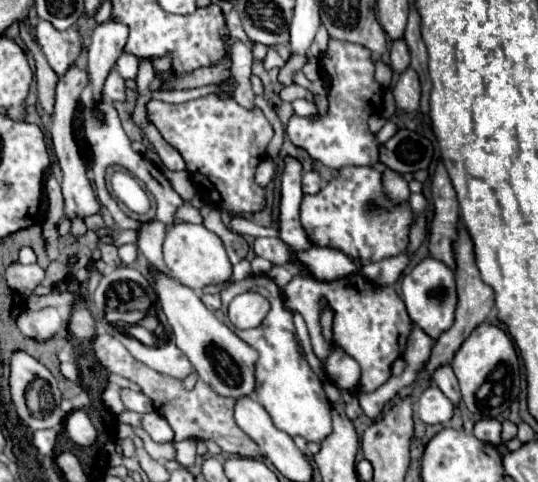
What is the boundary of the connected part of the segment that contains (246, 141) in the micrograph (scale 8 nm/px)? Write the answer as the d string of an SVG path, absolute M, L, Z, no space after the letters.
M210 94L184 104L150 100L148 118L164 140L182 154L192 182L208 202L214 202L230 214L256 212L264 206L264 190L254 184L254 170L266 156L266 146L274 132L258 108L248 112L234 98L220 100Z

